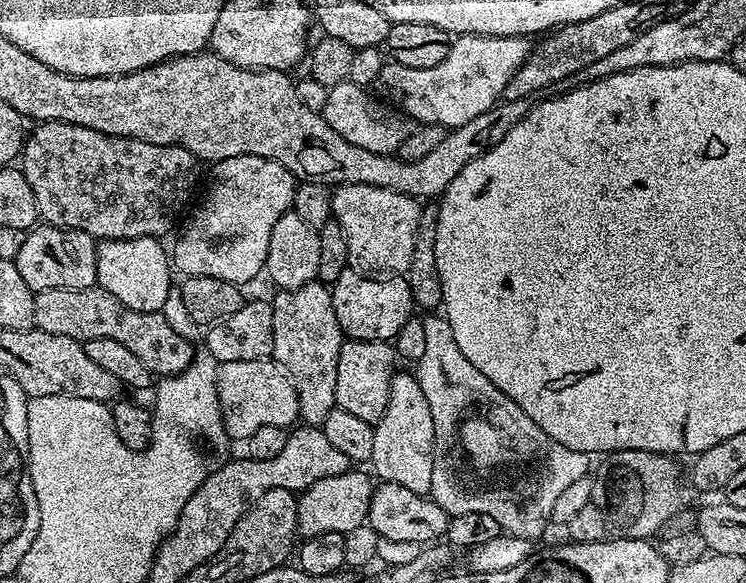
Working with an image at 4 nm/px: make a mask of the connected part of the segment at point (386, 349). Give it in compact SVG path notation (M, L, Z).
M345 339L338 356L335 407L362 418L362 422L376 425L382 414L386 414L386 404L390 402L390 384L397 371L396 349L389 341Z

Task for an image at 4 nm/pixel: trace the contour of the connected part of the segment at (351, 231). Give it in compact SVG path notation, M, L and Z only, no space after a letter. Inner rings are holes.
M339 185L332 193L332 214L346 238L348 267L363 276L377 278L407 273L418 238L421 211L415 196L398 194L382 186Z

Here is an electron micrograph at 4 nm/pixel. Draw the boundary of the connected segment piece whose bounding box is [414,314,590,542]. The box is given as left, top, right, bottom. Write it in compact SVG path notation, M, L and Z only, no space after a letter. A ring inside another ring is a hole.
M425 315L423 322L426 326L426 350L415 365L414 375L416 381L422 386L422 394L426 394L426 402L430 402L430 414L434 418L434 454L432 455L434 478L430 493L432 500L438 502L438 506L442 506L442 510L446 510L449 517L458 514L490 514L490 518L498 521L501 533L526 538L533 542L539 541L539 536L550 528L552 511L562 492L569 489L573 482L578 482L578 478L589 475L589 453L570 450L570 446L562 446L562 442L554 442L554 438L550 438L550 434L546 434L546 430L542 430L538 426L538 422L534 422L534 418L530 418L530 414L526 414L526 410L522 410L522 406L518 406L518 402L506 398L506 394L502 394L502 390L498 390L498 386L494 386L494 382L490 382L490 378L486 378L486 374L482 374L482 370L478 370L478 366L474 366L474 362L470 362L470 358L466 358L466 354L462 354L462 350L458 350L458 342L454 342L454 330L443 315Z

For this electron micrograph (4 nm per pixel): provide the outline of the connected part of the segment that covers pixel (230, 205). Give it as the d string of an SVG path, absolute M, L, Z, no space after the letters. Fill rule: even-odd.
M239 156L215 161L212 181L200 209L184 228L170 251L170 260L181 277L209 276L247 286L265 271L274 222L289 212L298 183L286 166L270 158Z

